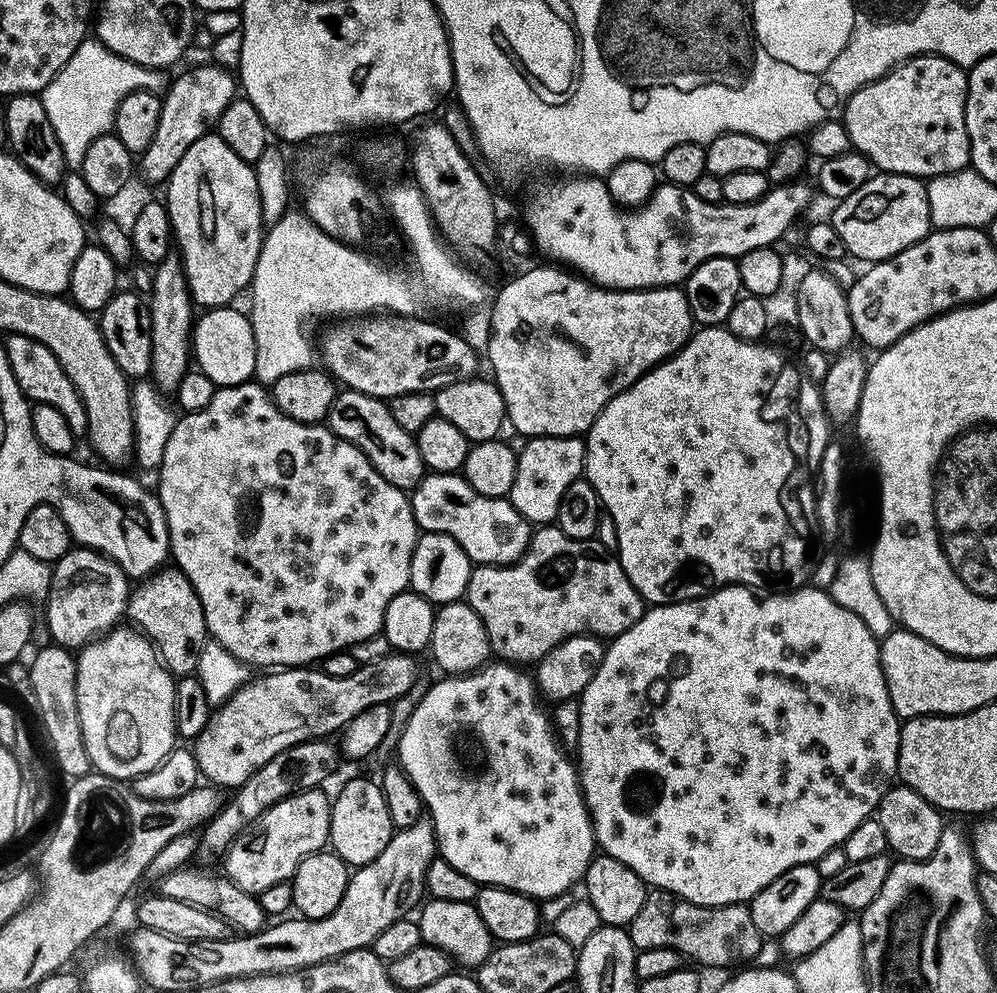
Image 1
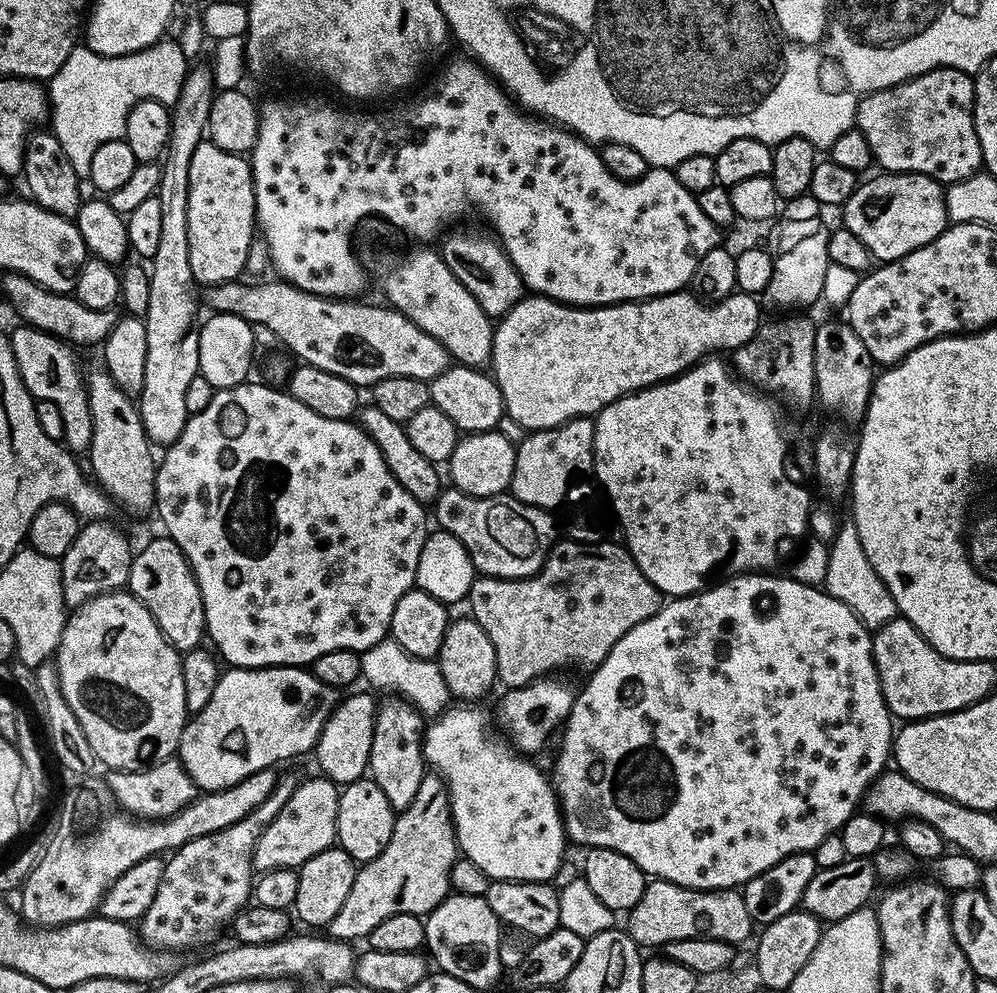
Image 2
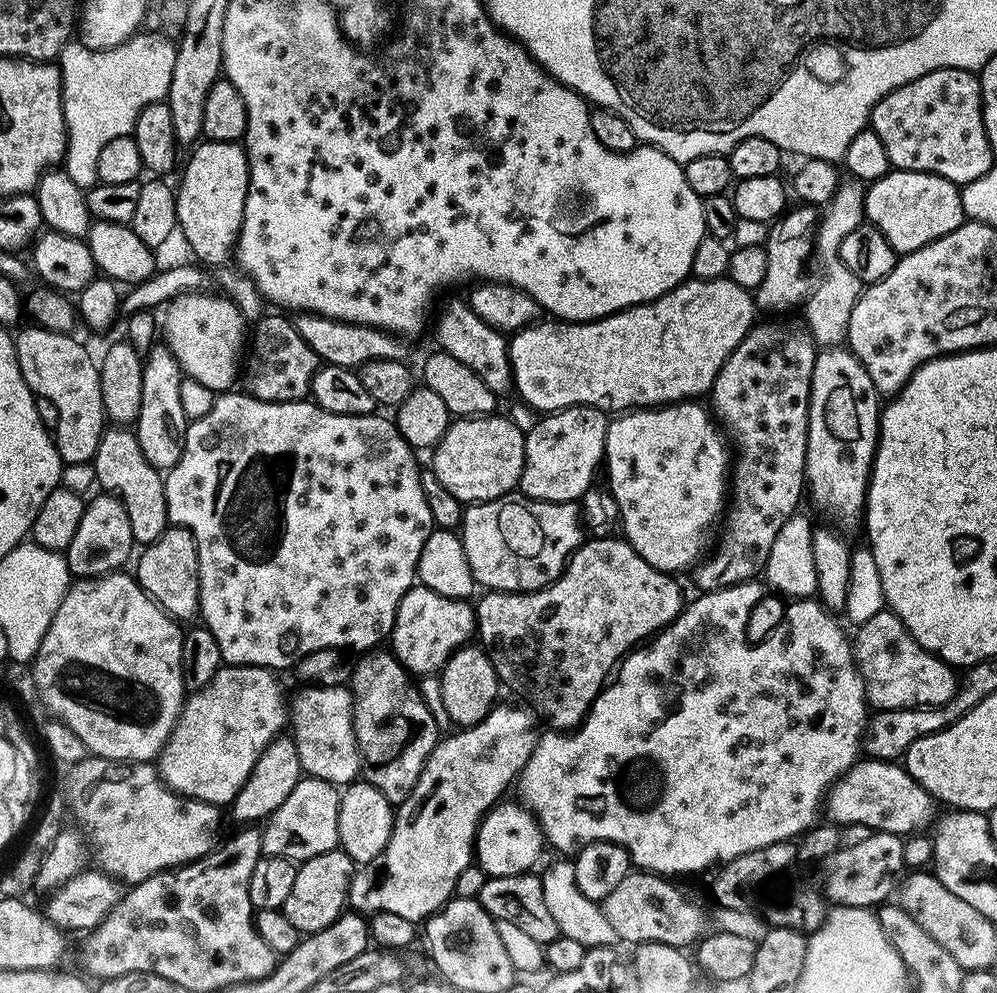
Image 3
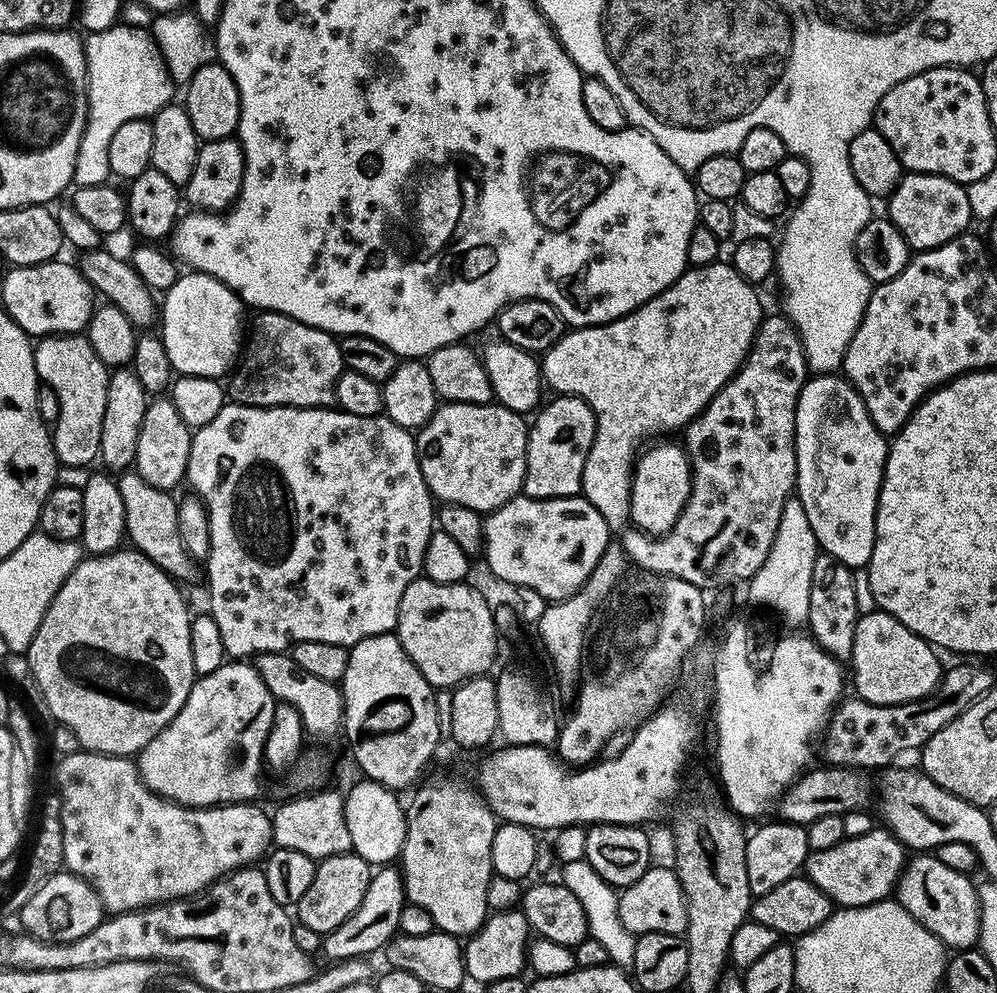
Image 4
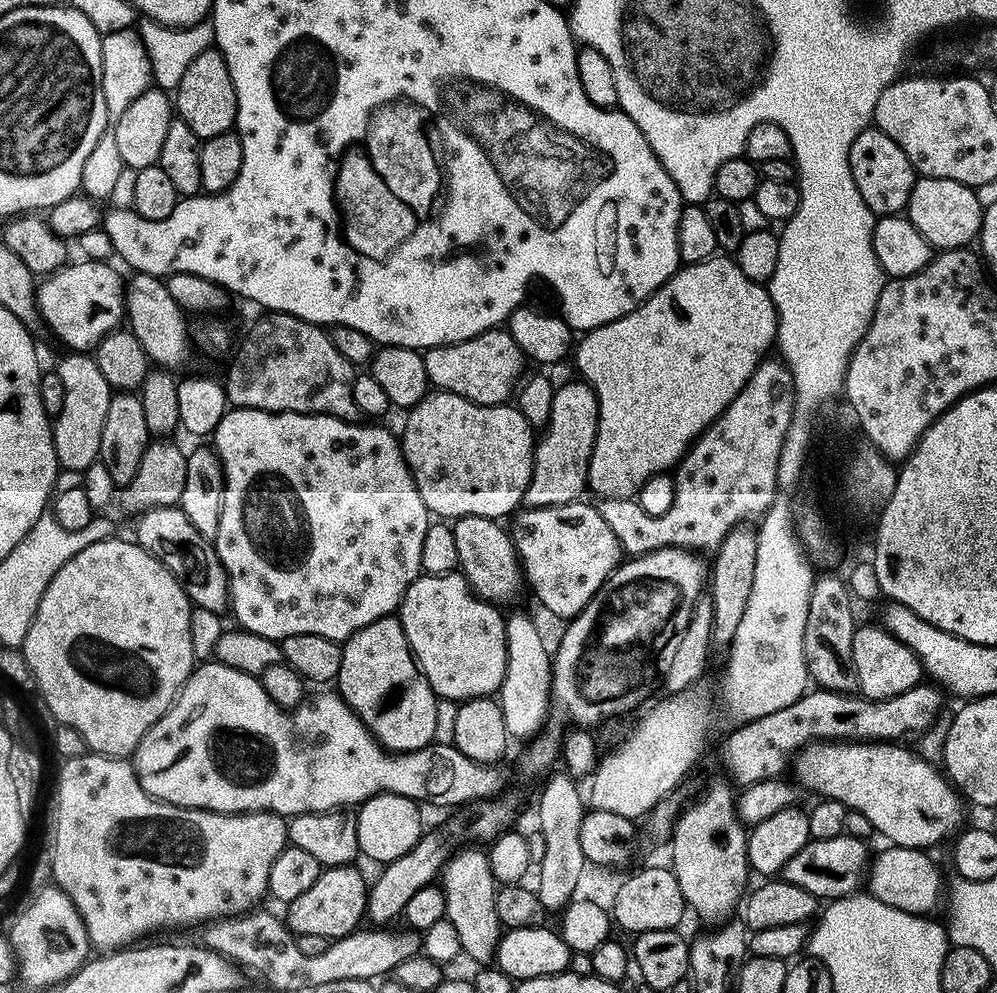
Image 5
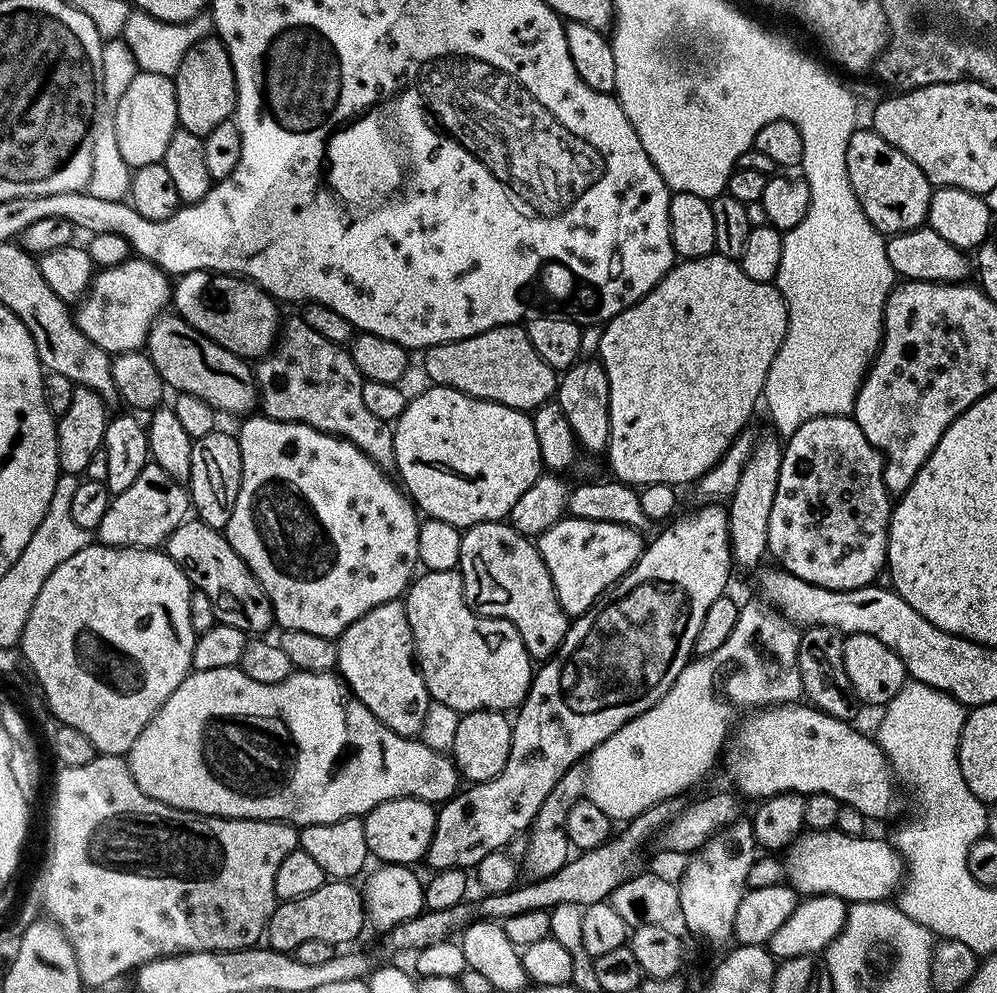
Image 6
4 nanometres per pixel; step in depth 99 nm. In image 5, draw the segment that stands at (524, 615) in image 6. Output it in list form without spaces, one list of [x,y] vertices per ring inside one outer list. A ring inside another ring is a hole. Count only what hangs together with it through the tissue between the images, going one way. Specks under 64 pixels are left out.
[[[462,516],[451,525],[454,534],[454,542],[458,549],[458,568],[464,573],[473,593],[488,603],[501,602],[500,600],[510,600],[518,592],[524,582],[523,573],[519,559],[516,555],[516,547],[512,544],[512,537],[509,529],[504,528],[499,519],[490,516]]]

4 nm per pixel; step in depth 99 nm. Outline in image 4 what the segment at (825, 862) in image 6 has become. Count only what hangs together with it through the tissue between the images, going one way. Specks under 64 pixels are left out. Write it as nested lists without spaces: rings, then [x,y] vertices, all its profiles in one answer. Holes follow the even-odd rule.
[[[916,854],[916,856],[907,861],[904,870],[900,874],[900,883],[898,885],[898,903],[930,934],[938,937],[945,946],[952,950],[968,950],[979,941],[980,938],[980,898],[977,885],[968,881],[969,877],[958,870],[950,870],[937,860],[932,854]]]

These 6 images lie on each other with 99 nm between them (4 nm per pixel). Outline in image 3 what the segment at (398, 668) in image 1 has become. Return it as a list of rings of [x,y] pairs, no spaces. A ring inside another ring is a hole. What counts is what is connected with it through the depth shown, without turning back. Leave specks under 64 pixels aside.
[[[229,663],[225,666],[209,684],[201,684],[188,697],[188,706],[176,721],[175,729],[169,734],[160,746],[159,752],[154,756],[154,771],[157,780],[165,791],[171,792],[173,795],[189,800],[204,800],[212,804],[222,804],[225,806],[231,805],[232,801],[238,798],[238,794],[245,789],[245,785],[250,780],[251,774],[254,772],[254,766],[259,760],[260,753],[267,747],[270,740],[277,735],[276,727],[280,724],[280,708],[282,710],[282,692],[272,681],[272,676],[267,667],[259,664],[234,664]]]

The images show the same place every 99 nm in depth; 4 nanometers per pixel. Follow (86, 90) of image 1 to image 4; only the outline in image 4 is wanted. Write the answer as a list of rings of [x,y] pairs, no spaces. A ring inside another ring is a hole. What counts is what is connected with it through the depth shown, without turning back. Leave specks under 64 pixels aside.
[[[123,22],[101,32],[83,37],[84,57],[88,63],[88,125],[78,146],[72,184],[76,188],[98,186],[110,176],[108,151],[110,141],[122,122],[130,122],[141,115],[140,108],[165,108],[173,103],[174,83],[168,73],[163,54],[148,28],[135,28]]]

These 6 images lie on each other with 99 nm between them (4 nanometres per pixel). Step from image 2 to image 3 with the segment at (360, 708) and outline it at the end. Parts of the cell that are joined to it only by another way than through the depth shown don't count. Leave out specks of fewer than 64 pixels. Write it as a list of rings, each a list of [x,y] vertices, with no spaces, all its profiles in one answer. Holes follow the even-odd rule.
[[[293,679],[293,684],[283,685],[282,700],[290,708],[292,724],[296,727],[295,739],[298,741],[303,767],[309,777],[317,776],[327,780],[347,781],[353,775],[352,767],[358,764],[358,741],[354,735],[352,722],[352,690],[347,683],[331,684],[313,680]]]

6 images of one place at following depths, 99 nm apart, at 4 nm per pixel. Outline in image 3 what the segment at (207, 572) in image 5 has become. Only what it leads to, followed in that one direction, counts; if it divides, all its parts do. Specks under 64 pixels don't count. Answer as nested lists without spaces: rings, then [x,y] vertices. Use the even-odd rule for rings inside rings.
[[[124,426],[109,427],[98,446],[94,463],[96,484],[105,493],[111,493],[119,499],[125,507],[134,540],[140,542],[143,536],[157,538],[163,535],[170,524],[168,507],[164,501],[164,476],[161,469],[155,468],[142,454],[135,431]]]

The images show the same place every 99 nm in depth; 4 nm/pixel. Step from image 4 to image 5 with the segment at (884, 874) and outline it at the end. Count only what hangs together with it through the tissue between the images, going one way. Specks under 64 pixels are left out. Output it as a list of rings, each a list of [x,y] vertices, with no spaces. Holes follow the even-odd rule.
[[[845,834],[838,838],[809,840],[802,850],[798,850],[798,854],[794,854],[794,858],[790,858],[790,862],[786,862],[782,879],[788,884],[802,886],[802,890],[821,901],[831,902],[853,895],[859,889],[856,887],[865,883],[869,867],[870,852],[868,856],[867,846],[858,837]]]

